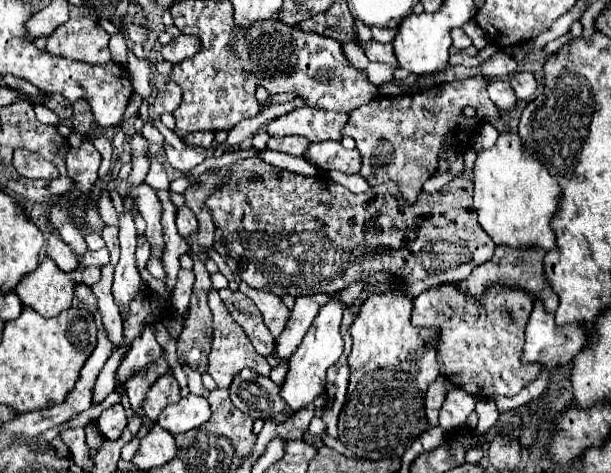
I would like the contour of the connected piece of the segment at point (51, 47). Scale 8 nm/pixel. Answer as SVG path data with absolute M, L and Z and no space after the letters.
M97 18L67 20L49 38L45 52L85 64L105 64L111 60L109 34L97 22Z

